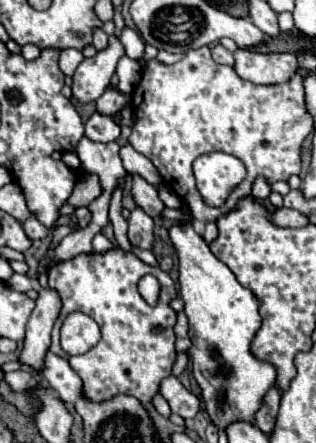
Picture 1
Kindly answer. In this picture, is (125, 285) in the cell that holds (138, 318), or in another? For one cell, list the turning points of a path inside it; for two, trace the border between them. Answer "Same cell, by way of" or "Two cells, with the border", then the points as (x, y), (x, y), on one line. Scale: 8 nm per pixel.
Same cell, by way of (116, 313), (113, 289)

